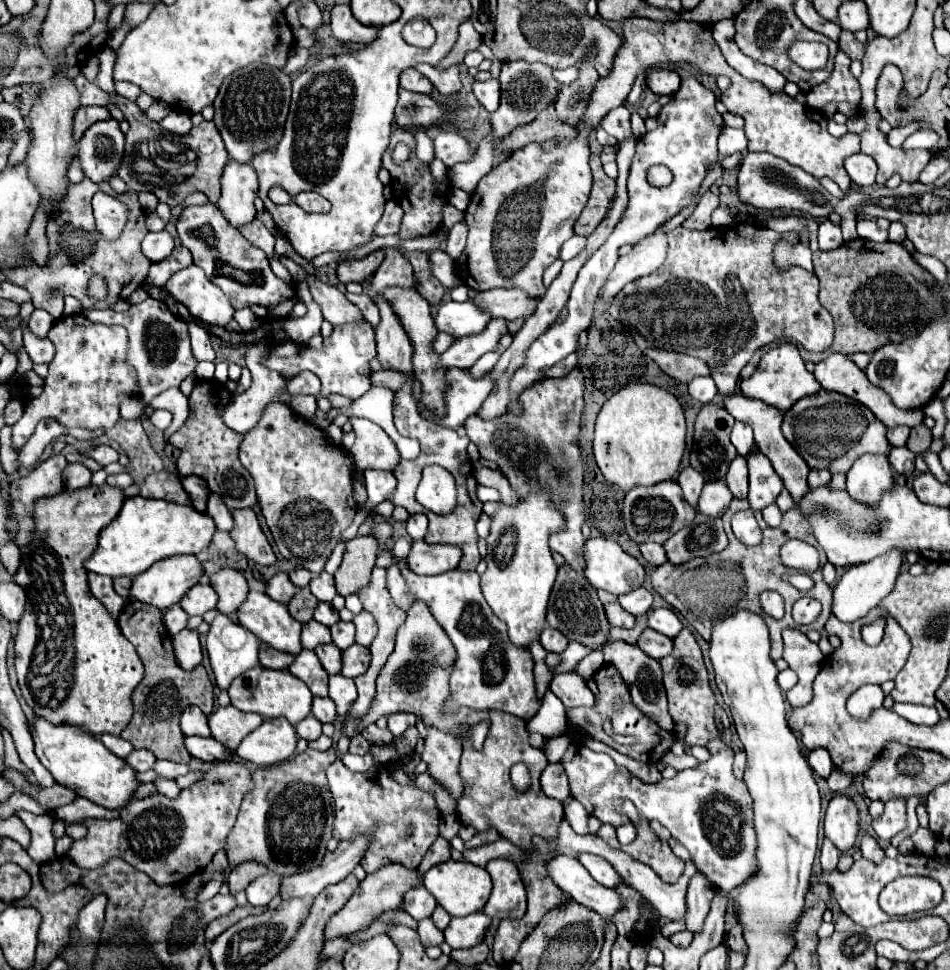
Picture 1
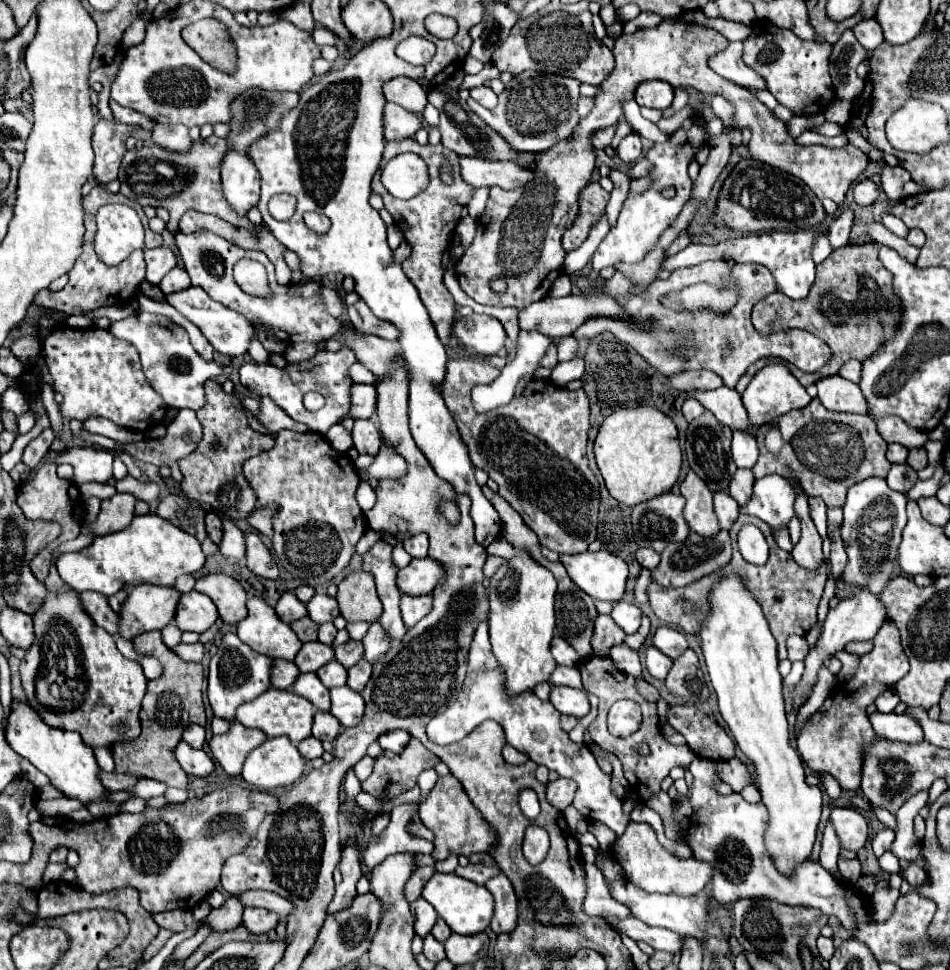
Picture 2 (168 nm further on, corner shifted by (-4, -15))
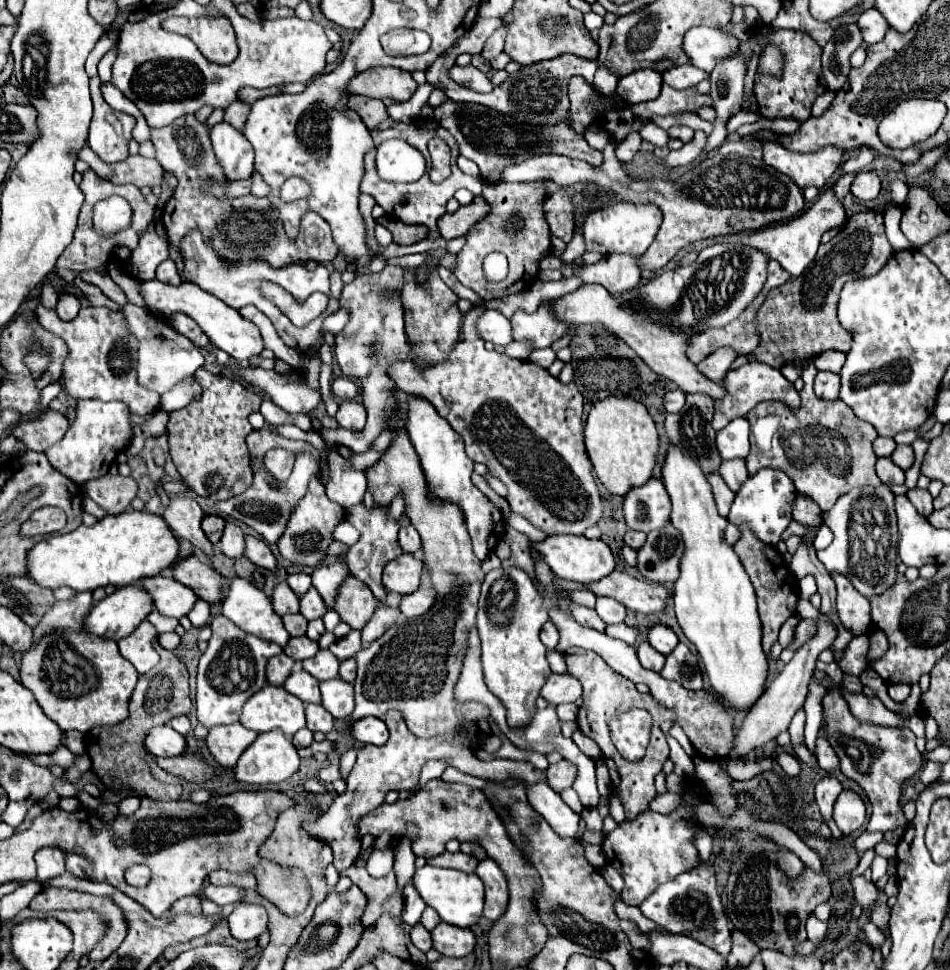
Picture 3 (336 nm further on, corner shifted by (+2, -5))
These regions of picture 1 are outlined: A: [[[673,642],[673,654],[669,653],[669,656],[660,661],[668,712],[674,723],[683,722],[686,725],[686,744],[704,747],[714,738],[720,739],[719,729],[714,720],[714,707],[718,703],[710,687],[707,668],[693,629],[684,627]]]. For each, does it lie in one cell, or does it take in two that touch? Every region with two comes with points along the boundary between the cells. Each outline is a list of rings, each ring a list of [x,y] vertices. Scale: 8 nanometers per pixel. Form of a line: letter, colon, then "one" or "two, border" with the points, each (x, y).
A: one

